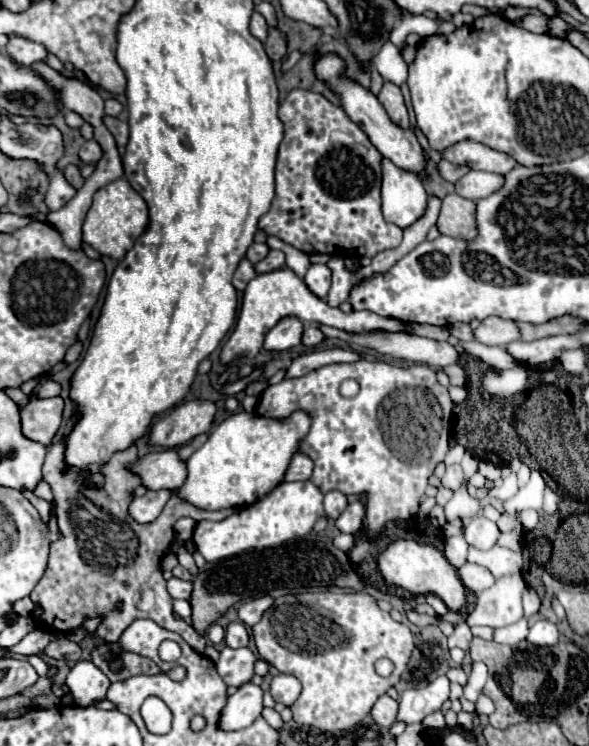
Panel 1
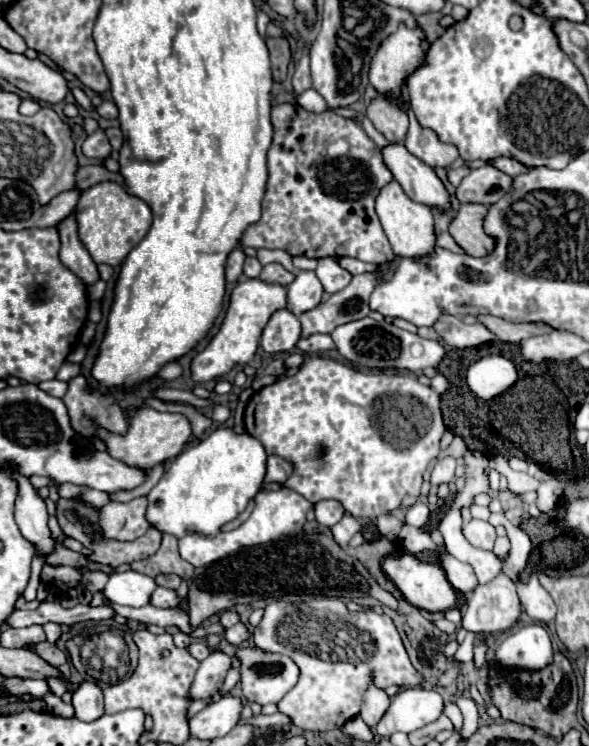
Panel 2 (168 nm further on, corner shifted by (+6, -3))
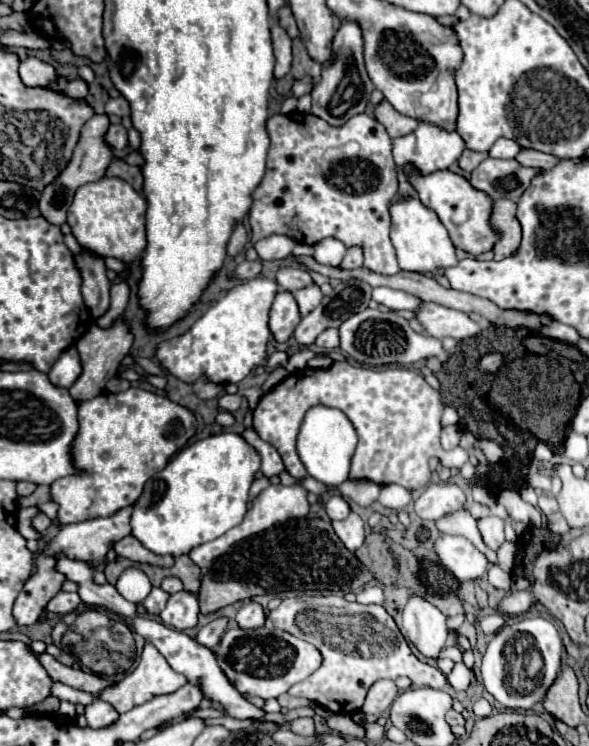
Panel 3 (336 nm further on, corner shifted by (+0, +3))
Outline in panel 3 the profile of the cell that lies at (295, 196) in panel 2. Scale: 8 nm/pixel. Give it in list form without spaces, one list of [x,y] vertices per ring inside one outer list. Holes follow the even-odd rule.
[[[276,114],[268,118],[266,132],[270,136],[268,164],[266,174],[258,188],[252,192],[252,208],[248,222],[252,228],[252,242],[270,236],[284,234],[302,244],[316,244],[324,238],[338,238],[346,246],[364,248],[364,266],[376,274],[392,276],[398,274],[398,262],[394,258],[394,246],[390,242],[390,204],[398,194],[396,166],[392,160],[392,140],[386,134],[386,128],[366,114],[354,116],[346,126],[334,128],[326,126],[320,118],[312,114]],[[356,144],[356,152],[344,150],[344,146]]]

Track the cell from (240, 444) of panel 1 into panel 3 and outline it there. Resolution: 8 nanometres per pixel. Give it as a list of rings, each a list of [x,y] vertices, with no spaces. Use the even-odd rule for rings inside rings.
[[[222,432],[216,436],[208,436],[204,440],[198,440],[186,448],[182,448],[170,462],[156,472],[146,484],[132,506],[132,516],[130,516],[130,526],[132,526],[132,536],[150,552],[158,556],[180,556],[188,554],[192,548],[206,544],[222,534],[226,530],[238,526],[242,522],[246,508],[248,508],[248,490],[254,480],[254,474],[260,470],[260,458],[258,452],[238,434],[232,432]]]

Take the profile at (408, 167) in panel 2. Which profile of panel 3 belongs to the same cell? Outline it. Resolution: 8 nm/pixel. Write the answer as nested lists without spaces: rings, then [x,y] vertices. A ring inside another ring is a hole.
[[[408,168],[408,172],[420,202],[438,214],[456,248],[468,252],[470,256],[478,256],[494,248],[494,244],[498,242],[498,232],[494,232],[494,228],[490,226],[494,200],[486,192],[476,190],[464,176],[454,174],[450,170],[438,170],[424,178],[414,168]]]

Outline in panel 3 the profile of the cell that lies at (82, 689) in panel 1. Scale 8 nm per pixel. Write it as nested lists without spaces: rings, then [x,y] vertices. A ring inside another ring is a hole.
[[[98,698],[98,702],[92,702],[90,706],[86,706],[86,720],[88,720],[88,726],[98,730],[98,728],[106,728],[110,724],[114,724],[118,720],[118,712],[104,700]]]

